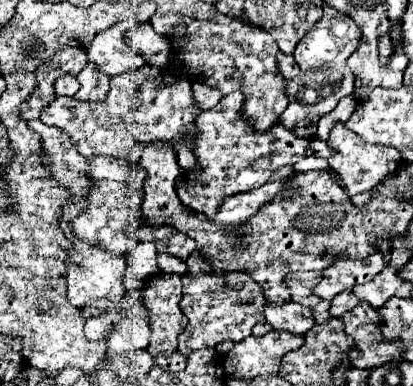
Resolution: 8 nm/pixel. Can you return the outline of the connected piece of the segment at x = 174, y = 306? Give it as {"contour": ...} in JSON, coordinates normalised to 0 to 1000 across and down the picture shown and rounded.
{"contour":[[[387,707],[349,733],[349,793],[356,801],[351,824],[368,832],[368,873],[358,894],[358,915],[375,922],[378,915],[412,920],[431,899],[431,868],[450,852],[450,821],[436,806],[436,775],[441,775],[441,728],[431,712]]]}

